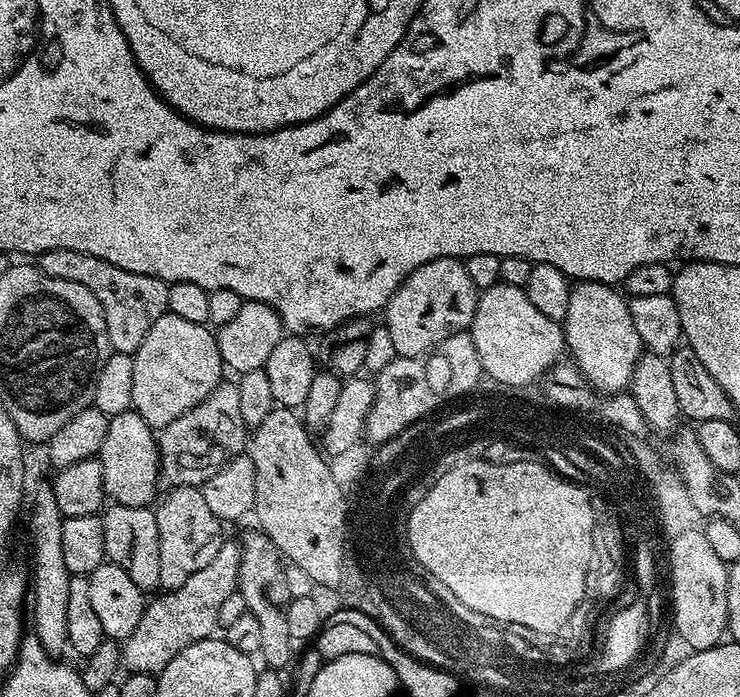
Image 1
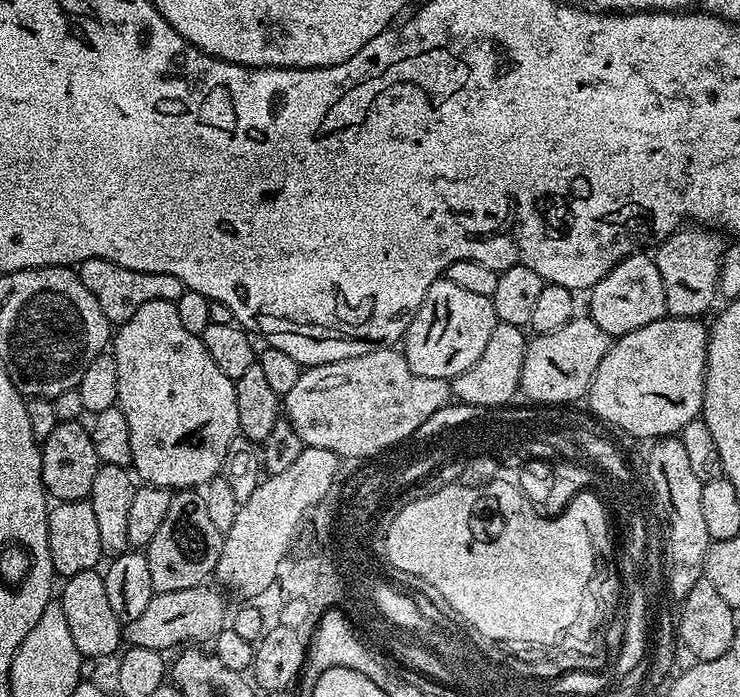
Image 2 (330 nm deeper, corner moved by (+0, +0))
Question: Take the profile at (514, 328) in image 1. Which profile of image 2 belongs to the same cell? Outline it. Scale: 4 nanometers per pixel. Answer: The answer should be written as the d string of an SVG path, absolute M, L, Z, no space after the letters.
M580 314L566 326L561 326L559 330L550 330L550 334L536 334L528 340L528 349L522 362L522 378L520 379L520 392L528 395L533 405L536 406L567 406L571 400L576 400L585 395L594 378L594 370L598 370L598 362L606 358L610 338L598 322L594 322L587 315Z

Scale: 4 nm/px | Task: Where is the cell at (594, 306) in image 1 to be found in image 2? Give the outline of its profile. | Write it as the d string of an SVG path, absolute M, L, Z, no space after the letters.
M665 315L663 320L642 326L642 330L630 330L630 334L615 337L609 343L606 358L598 362L598 370L594 370L594 378L586 393L586 401L593 414L621 428L628 436L648 441L661 436L675 436L683 430L686 422L697 419L704 407L704 375L708 369L710 328L704 322L690 316Z

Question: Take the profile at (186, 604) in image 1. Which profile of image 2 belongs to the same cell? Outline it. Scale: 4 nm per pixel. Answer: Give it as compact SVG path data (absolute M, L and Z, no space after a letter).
M306 446L282 473L265 475L258 490L240 505L234 526L223 533L224 545L216 563L215 583L225 589L232 588L236 596L244 596L240 598L260 598L256 596L262 595L275 582L300 532L300 523L303 525L309 519L324 489L337 483L340 464L341 457L330 450Z

